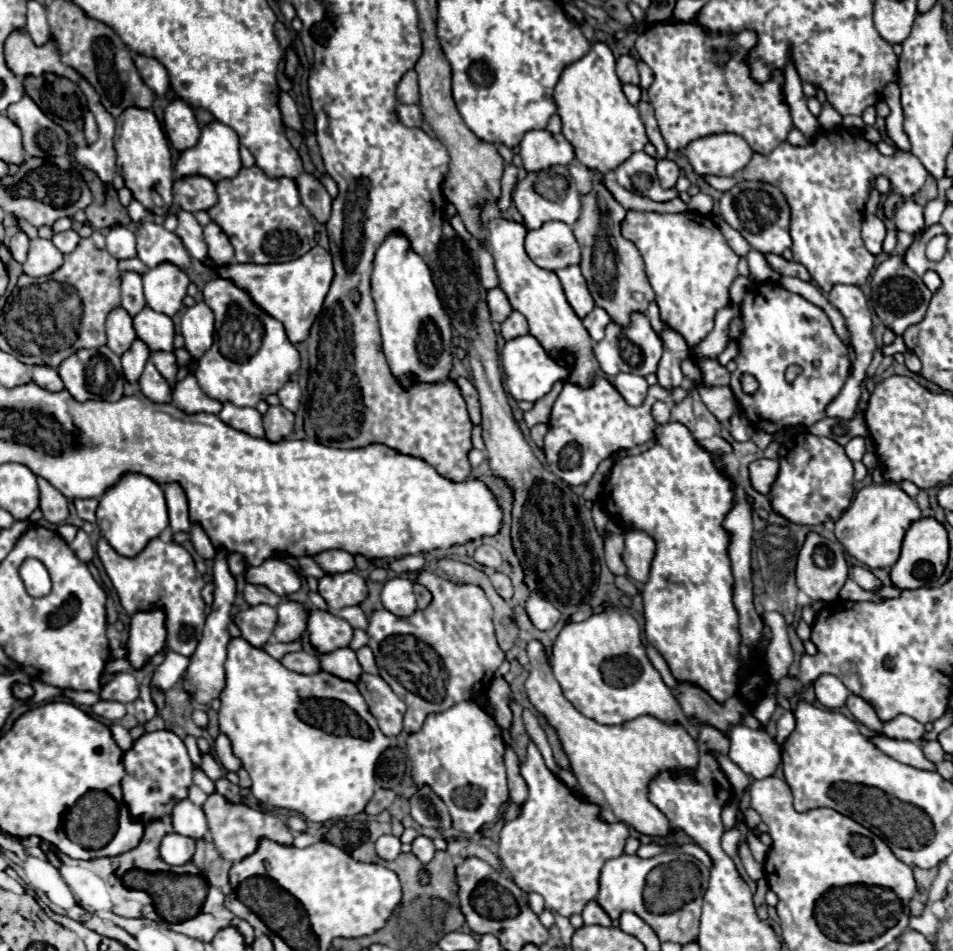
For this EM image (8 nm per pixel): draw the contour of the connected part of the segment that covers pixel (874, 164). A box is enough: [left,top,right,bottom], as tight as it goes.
[740,129,926,293]

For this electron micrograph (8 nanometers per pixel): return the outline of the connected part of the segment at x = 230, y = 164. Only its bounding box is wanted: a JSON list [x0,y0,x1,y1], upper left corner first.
[174,121,240,181]

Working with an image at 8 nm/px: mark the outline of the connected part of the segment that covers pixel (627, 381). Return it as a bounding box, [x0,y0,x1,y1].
[614,373,648,405]

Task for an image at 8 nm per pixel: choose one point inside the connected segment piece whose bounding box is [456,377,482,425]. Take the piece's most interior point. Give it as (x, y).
(468, 390)

